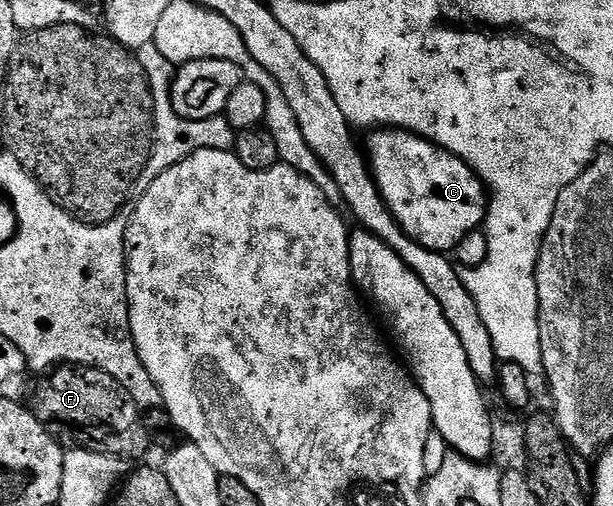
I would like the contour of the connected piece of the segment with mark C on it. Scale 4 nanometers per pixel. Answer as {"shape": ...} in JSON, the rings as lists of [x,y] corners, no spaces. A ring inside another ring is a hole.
{"shape":[[[378,128],[371,134],[374,135],[370,138],[370,150],[368,146],[370,171],[374,173],[376,184],[392,216],[412,241],[419,242],[429,250],[450,252],[460,244],[460,240],[464,240],[464,236],[468,236],[485,223],[488,191],[478,179],[476,171],[464,164],[464,160],[460,160],[435,142],[421,138],[419,134],[410,134],[406,130]]]}

